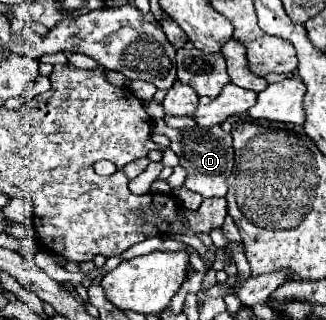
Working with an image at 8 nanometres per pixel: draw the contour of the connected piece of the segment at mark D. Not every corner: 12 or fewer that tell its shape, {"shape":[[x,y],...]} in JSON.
{"shape":[[215,127],[153,131],[171,139],[185,187],[225,197],[233,171],[231,133]]}

